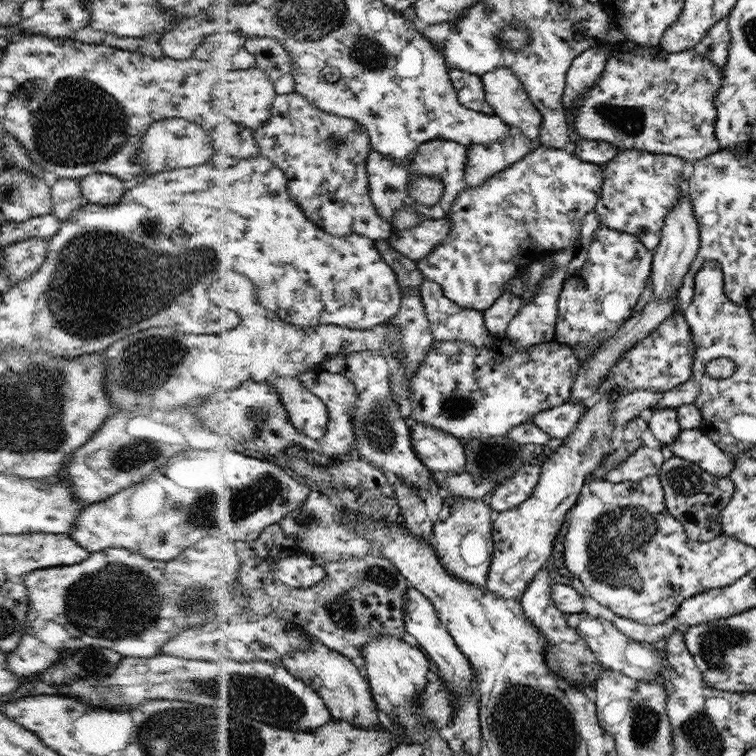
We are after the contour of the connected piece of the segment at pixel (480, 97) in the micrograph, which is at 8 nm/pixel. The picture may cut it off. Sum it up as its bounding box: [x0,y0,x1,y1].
[451,68,494,115]

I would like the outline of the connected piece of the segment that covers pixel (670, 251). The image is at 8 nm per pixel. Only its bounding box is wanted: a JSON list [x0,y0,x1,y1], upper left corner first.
[653,187,701,300]

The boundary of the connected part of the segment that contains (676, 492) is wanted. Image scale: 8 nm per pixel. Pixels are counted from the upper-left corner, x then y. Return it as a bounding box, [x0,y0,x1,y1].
[657,455,734,542]

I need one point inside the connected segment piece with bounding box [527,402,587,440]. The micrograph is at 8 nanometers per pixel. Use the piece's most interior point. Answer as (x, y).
(559, 422)

